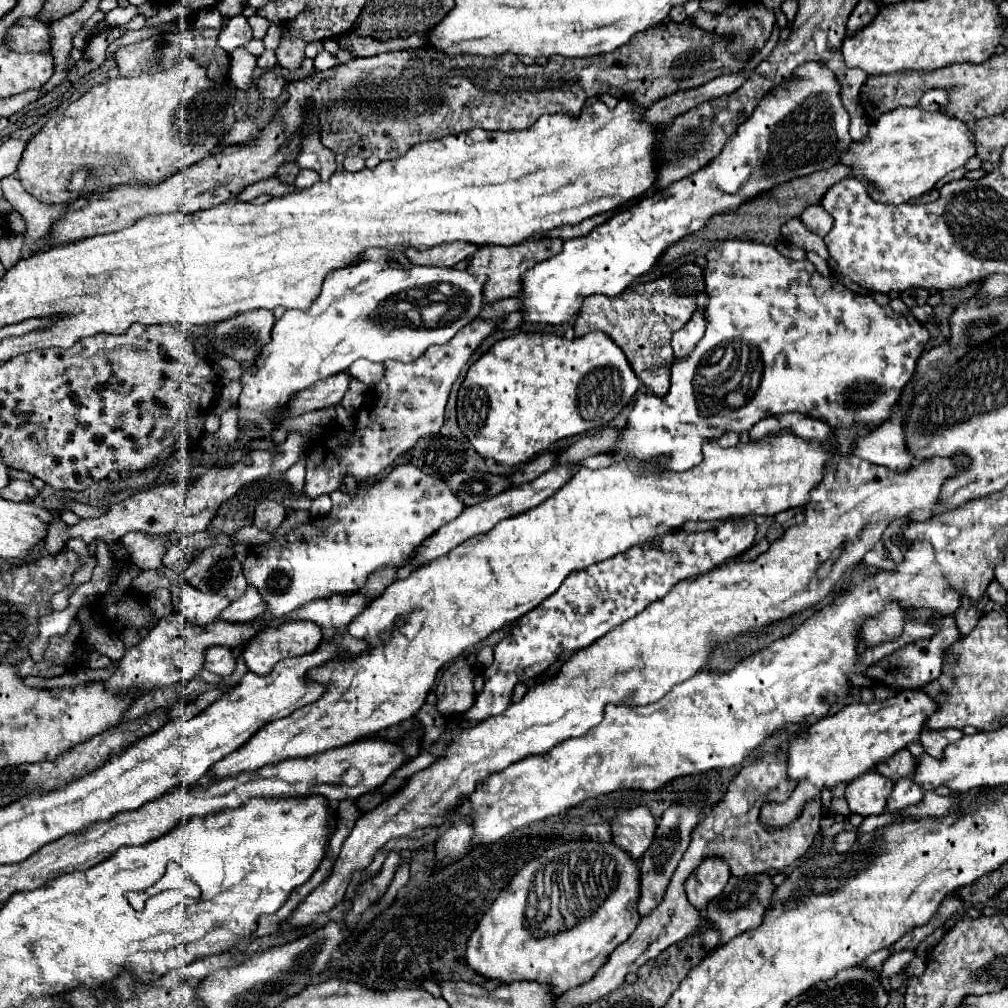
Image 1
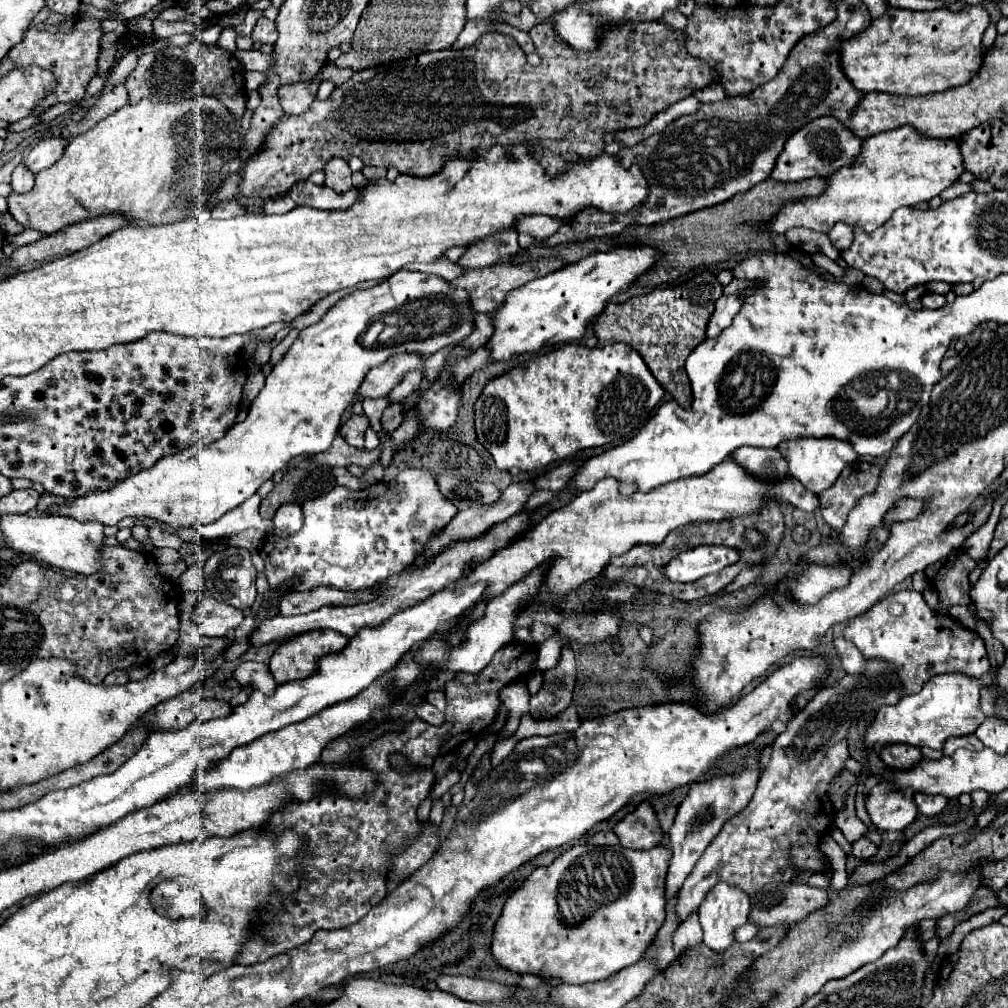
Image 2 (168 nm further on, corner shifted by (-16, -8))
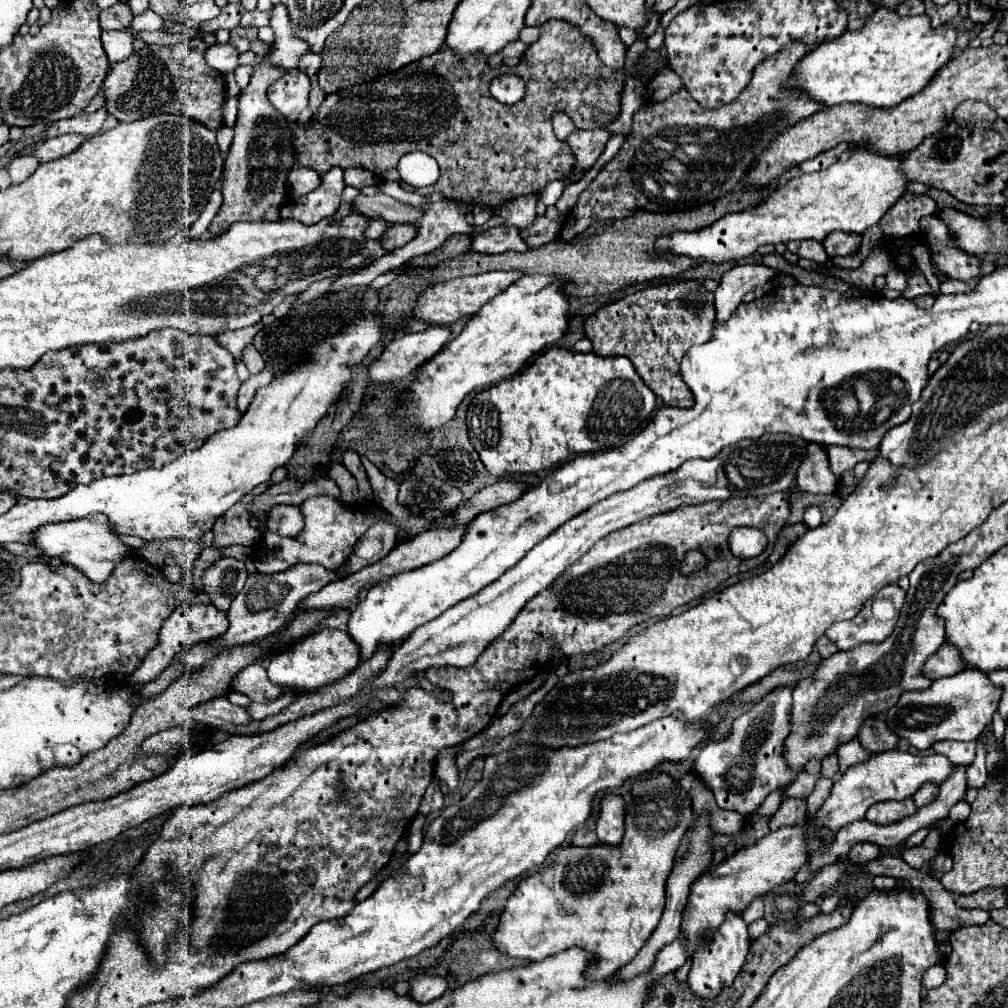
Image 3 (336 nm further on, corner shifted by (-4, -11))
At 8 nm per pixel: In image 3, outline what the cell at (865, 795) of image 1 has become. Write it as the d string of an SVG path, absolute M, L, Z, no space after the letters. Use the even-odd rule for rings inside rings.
M904 799L904 801L882 801L872 805L866 811L866 819L874 825L888 825L894 823L896 819L908 817L912 815L912 811L916 811L916 805L912 803L912 799Z

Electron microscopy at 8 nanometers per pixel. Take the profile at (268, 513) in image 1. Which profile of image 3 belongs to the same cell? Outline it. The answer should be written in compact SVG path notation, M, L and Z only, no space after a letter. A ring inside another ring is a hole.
M276 505L268 513L268 531L274 531L278 535L298 535L300 527L304 525L304 519L300 515L300 509L294 505Z

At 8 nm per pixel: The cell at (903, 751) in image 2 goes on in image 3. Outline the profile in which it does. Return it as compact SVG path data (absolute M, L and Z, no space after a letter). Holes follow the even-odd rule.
M868 719L868 723L864 723L864 727L860 729L858 741L870 753L884 753L884 751L896 749L900 739L894 731L884 727L884 721Z

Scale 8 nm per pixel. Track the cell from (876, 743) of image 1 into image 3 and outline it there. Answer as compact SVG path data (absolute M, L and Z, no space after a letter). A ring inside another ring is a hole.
M966 669L952 677L932 681L928 689L904 691L894 707L884 715L886 725L902 739L908 739L912 747L924 751L932 743L942 739L952 741L976 741L980 731L990 725L992 713L998 709L1002 689L992 685L978 669Z

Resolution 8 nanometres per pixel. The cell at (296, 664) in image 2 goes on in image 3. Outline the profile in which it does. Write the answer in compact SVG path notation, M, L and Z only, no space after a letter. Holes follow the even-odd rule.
M322 629L312 633L288 649L272 655L268 665L268 679L280 687L306 687L316 689L340 679L340 675L348 675L356 667L356 643L348 639L346 633L338 629Z

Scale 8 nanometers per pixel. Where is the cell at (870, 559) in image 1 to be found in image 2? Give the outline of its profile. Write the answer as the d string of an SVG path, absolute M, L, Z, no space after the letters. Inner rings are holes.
M952 606L949 609L949 614L954 620L959 621L964 627L970 630L975 630L975 620L970 614L967 606Z

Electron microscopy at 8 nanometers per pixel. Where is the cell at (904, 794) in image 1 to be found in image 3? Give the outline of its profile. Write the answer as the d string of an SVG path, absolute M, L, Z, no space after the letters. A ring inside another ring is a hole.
M920 787L920 791L916 791L916 795L912 797L916 807L924 807L924 805L932 803L932 799L936 799L936 791L938 791L938 787Z

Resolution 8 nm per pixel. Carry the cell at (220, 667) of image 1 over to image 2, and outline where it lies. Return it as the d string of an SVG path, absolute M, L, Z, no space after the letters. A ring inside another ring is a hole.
M242 662L238 668L236 668L236 674L234 674L236 682L246 688L254 688L254 690L260 690L268 696L272 696L272 692L276 690L276 680L268 668L268 664L262 664L262 662Z

